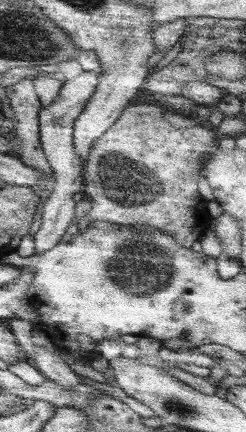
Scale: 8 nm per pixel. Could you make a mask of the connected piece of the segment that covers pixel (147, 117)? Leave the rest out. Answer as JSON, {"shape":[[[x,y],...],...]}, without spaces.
{"shape":[[[140,93],[130,104],[128,104],[118,117],[118,120],[108,128],[96,141],[93,143],[93,146],[90,148],[90,153],[88,154],[87,160],[83,165],[83,187],[82,191],[90,197],[90,203],[92,208],[88,212],[88,217],[82,218],[74,223],[76,223],[78,229],[86,230],[88,225],[92,221],[110,221],[110,223],[118,223],[118,225],[146,225],[148,227],[154,227],[167,233],[172,236],[173,241],[180,244],[180,247],[190,248],[194,241],[198,241],[201,235],[209,228],[212,218],[208,215],[206,211],[207,200],[205,200],[199,192],[198,182],[201,178],[201,171],[203,170],[205,160],[209,159],[209,156],[213,154],[213,151],[216,151],[218,148],[218,138],[219,136],[211,131],[206,129],[206,127],[201,127],[201,125],[194,125],[194,127],[186,127],[186,129],[176,129],[166,119],[166,113],[179,113],[181,116],[188,118],[187,114],[180,113],[180,111],[175,111],[171,107],[167,107],[162,103],[159,103],[156,100],[153,100],[150,96]]]}

